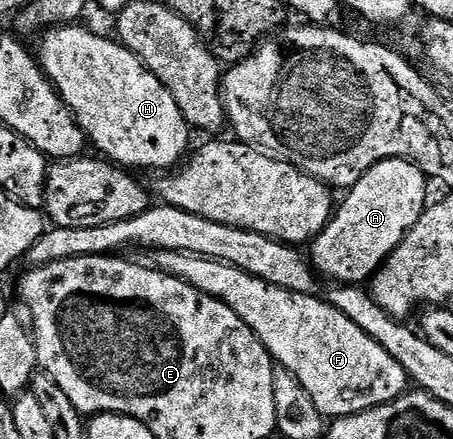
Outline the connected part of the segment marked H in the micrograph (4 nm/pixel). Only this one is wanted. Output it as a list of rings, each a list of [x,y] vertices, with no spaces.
[[[61,25],[56,29],[46,30],[40,36],[39,62],[41,70],[52,81],[53,88],[61,94],[62,101],[73,111],[77,123],[85,131],[86,140],[92,146],[94,143],[106,160],[125,169],[146,167],[149,171],[165,173],[176,168],[190,150],[191,128],[185,122],[179,105],[175,105],[175,97],[171,97],[168,89],[120,42],[112,38],[104,39],[85,27],[73,26],[77,25]]]

